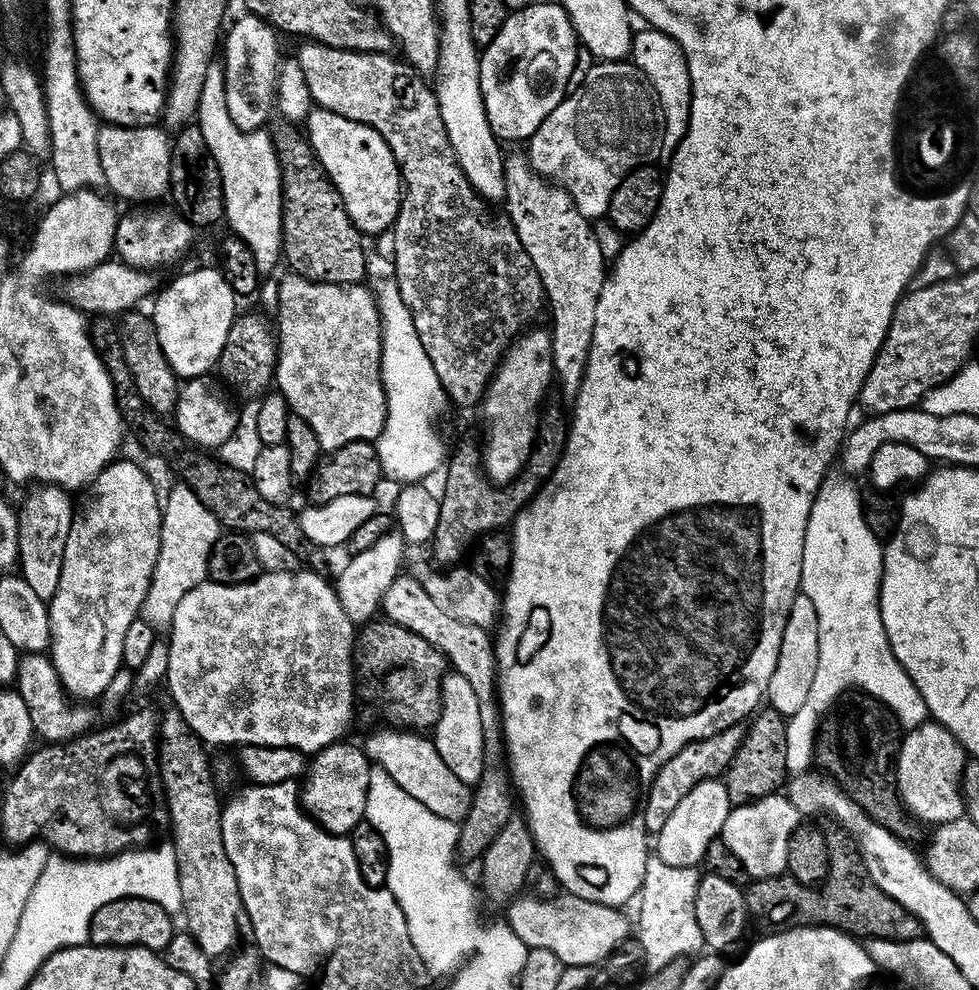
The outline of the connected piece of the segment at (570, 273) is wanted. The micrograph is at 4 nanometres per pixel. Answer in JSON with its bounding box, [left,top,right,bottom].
[503,155,606,398]

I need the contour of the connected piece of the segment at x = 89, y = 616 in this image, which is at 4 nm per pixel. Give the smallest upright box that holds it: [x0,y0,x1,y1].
[47,458,162,702]

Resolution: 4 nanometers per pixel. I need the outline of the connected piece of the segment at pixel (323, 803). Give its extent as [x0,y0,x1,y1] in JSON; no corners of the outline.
[302,742,370,834]

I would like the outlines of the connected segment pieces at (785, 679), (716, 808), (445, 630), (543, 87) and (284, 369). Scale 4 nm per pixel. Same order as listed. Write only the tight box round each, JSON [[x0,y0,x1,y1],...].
[[766,594,819,718],[654,779,734,867],[381,574,495,711],[479,2,578,142],[275,272,387,452]]

